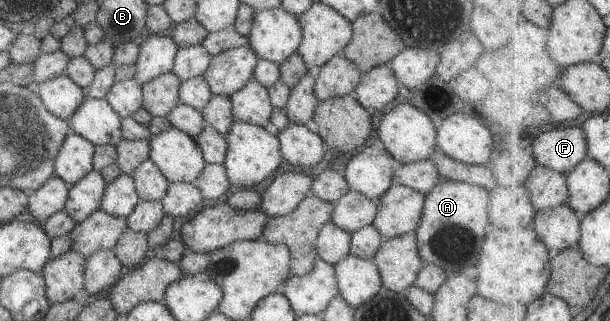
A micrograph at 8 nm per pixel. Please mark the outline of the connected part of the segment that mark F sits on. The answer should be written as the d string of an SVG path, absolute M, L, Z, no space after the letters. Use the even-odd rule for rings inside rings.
M580 123L539 129L523 135L520 139L529 146L539 165L556 169L565 175L571 173L583 160L589 157L587 134Z

